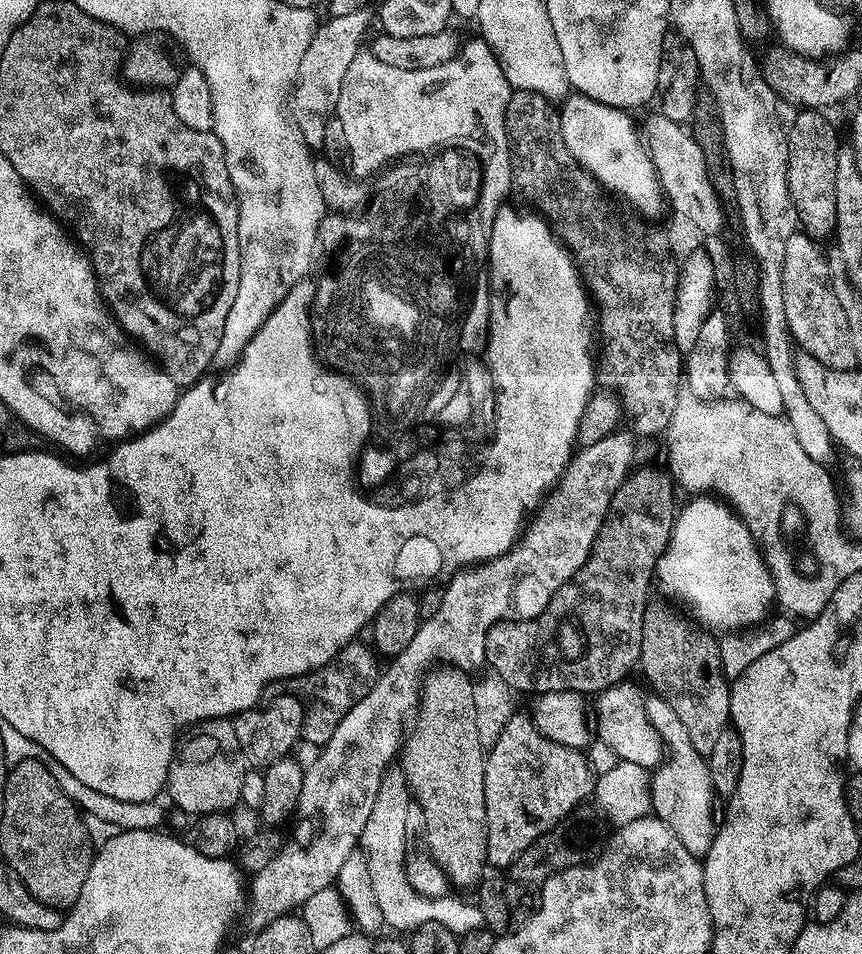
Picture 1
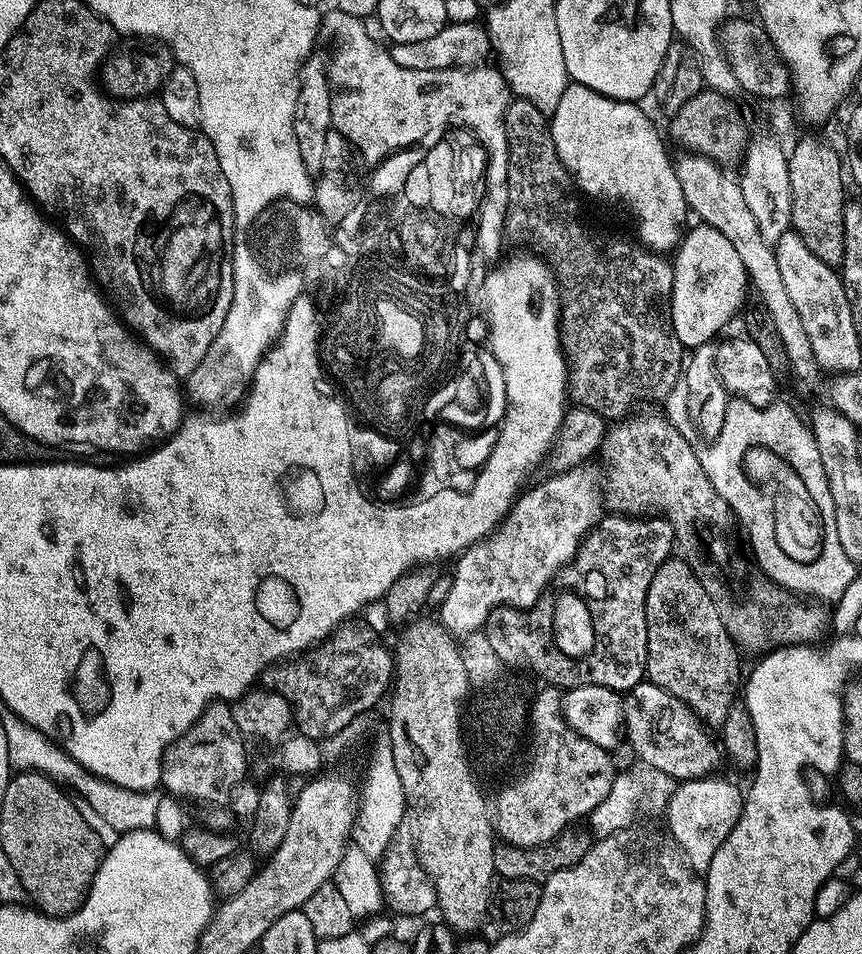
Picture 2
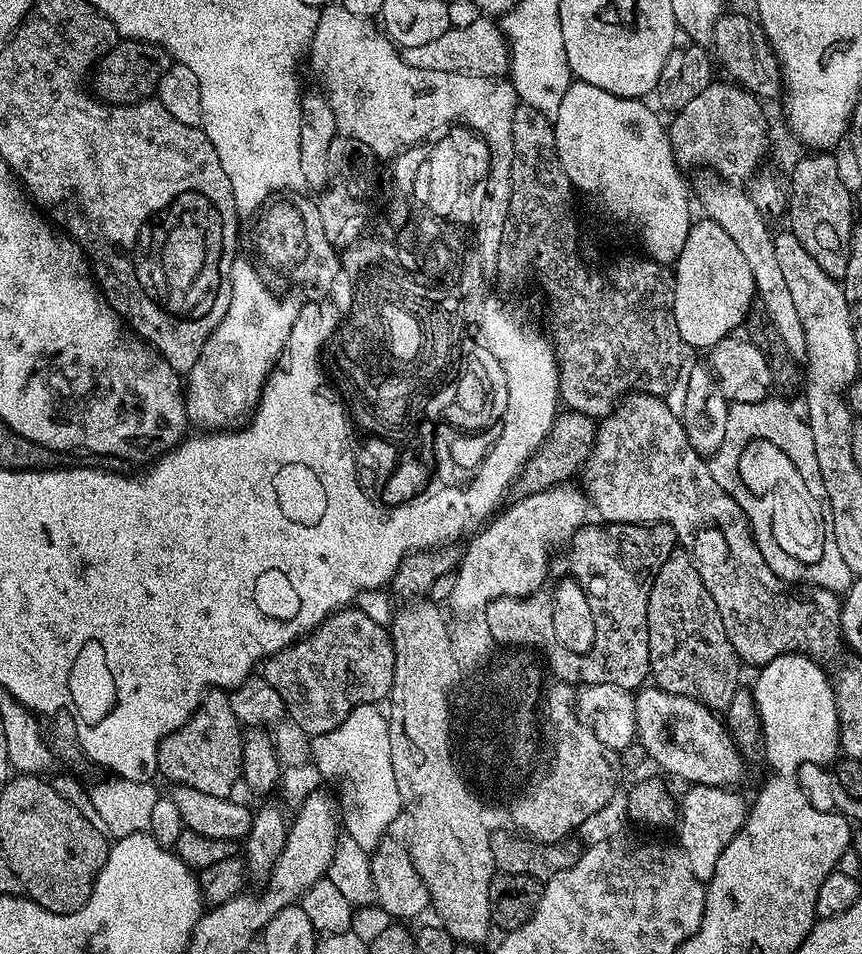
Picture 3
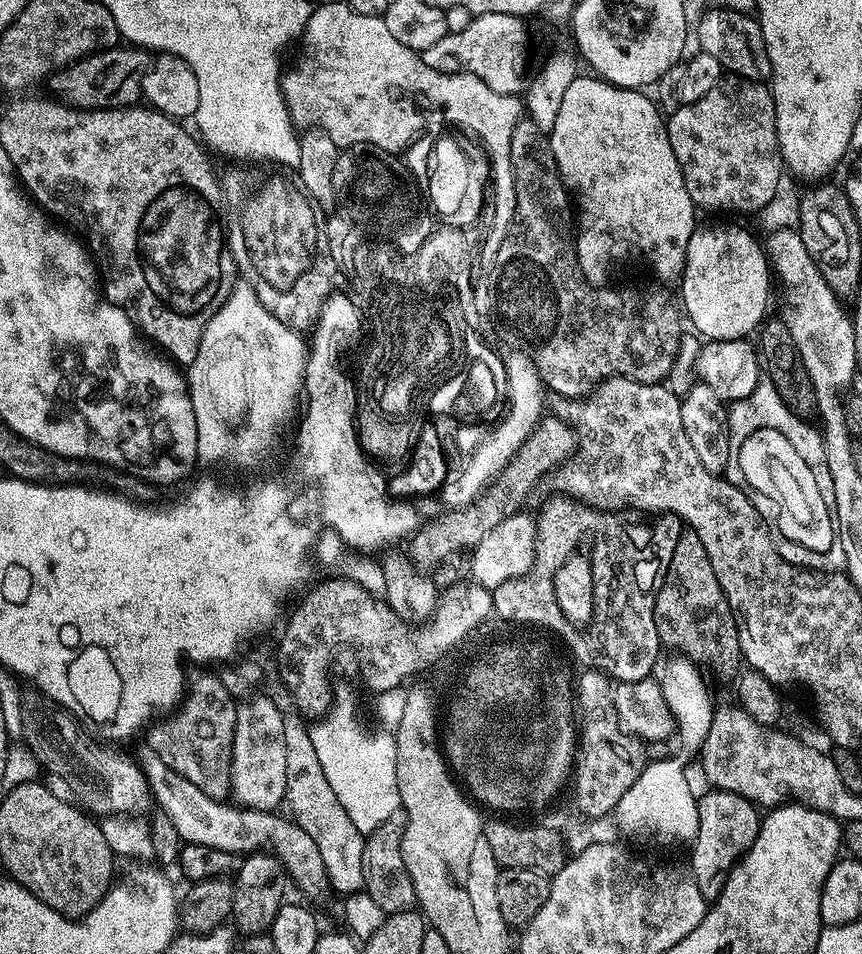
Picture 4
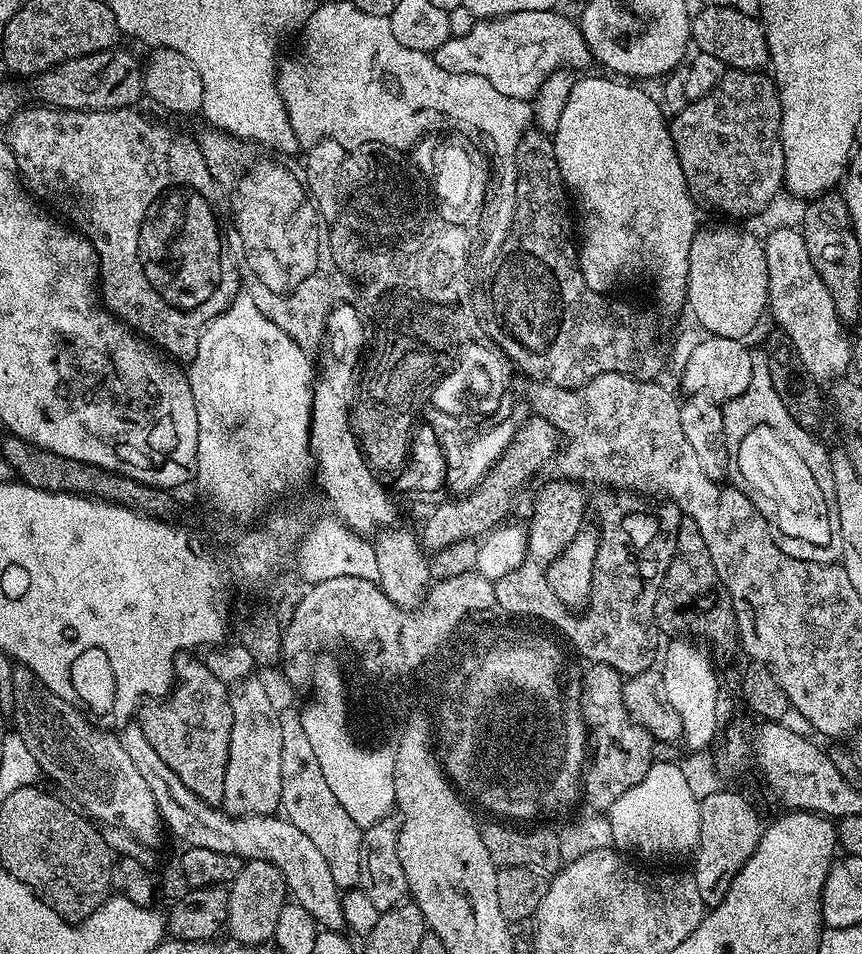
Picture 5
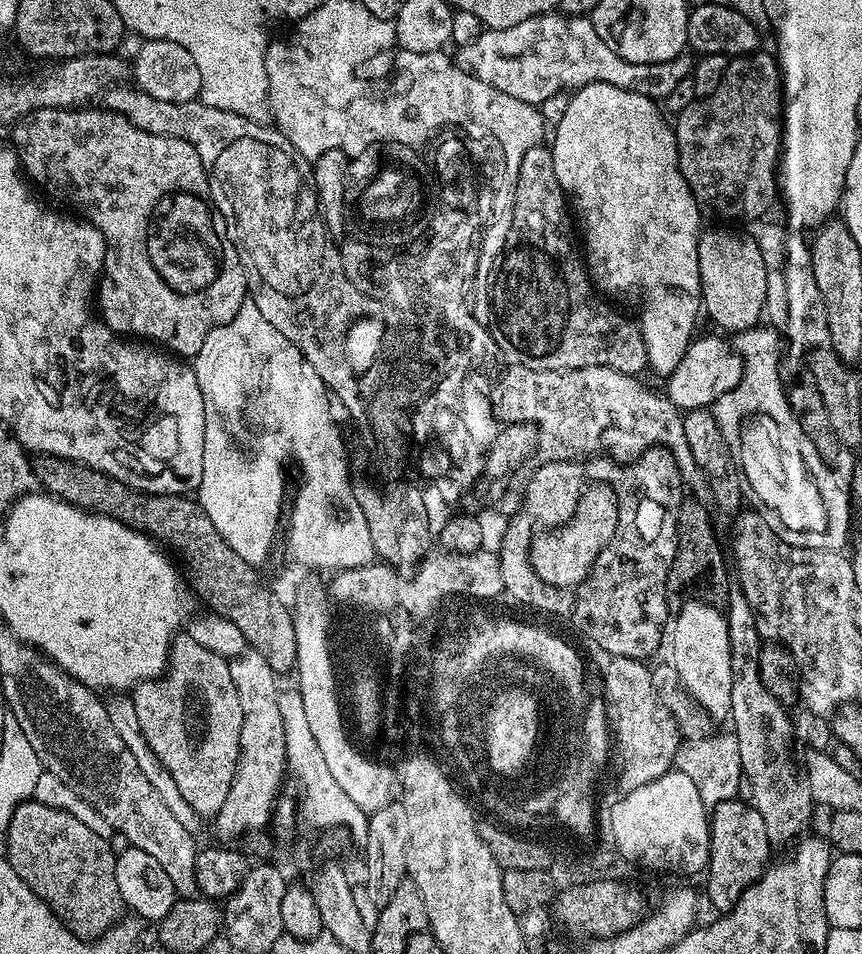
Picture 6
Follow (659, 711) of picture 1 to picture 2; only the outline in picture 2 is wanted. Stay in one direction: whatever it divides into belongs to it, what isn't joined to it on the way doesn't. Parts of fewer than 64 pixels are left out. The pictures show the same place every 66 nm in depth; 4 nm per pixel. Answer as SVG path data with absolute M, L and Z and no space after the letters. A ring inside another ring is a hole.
M697 778L677 783L672 796L666 801L667 831L686 854L692 869L701 874L707 873L714 854L718 854L718 846L722 846L730 830L734 830L740 817L740 810L744 805L741 789L736 789L728 780L712 779Z

